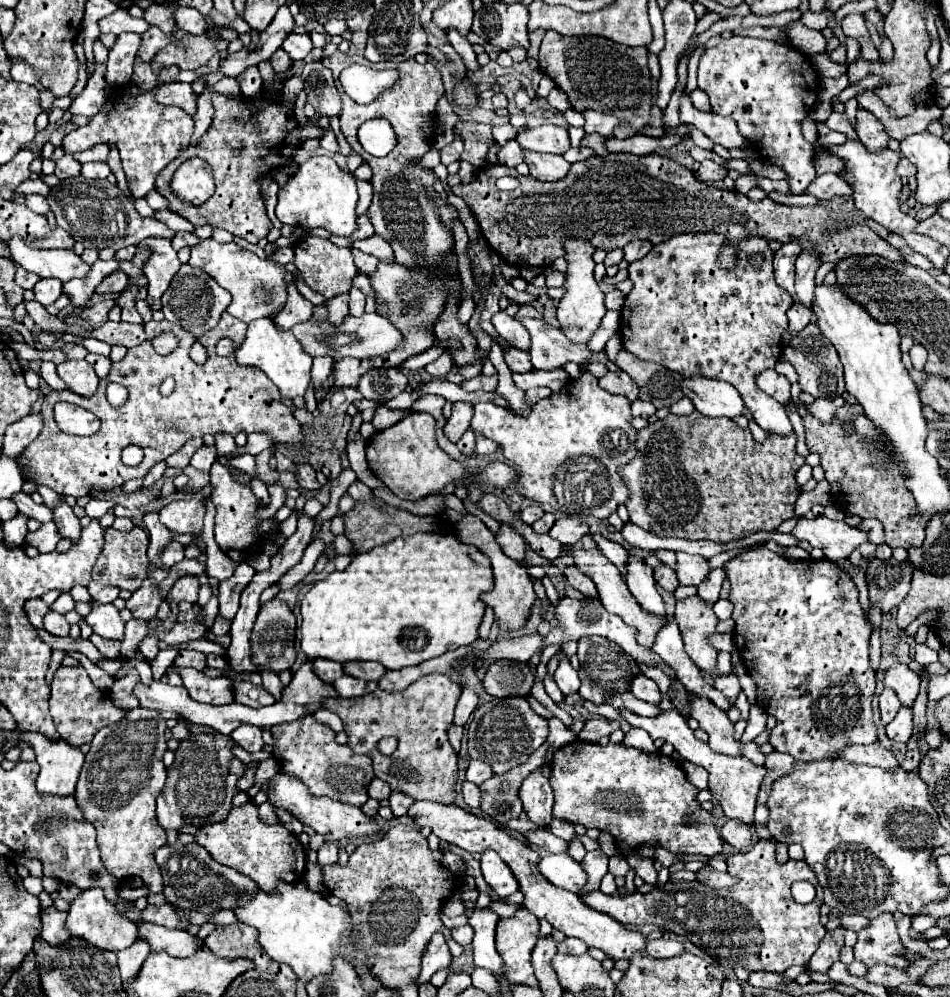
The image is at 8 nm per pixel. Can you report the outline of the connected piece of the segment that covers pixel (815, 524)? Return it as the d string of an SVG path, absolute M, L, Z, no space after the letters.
M799 517L791 535L799 541L809 541L811 547L819 547L827 559L839 561L847 559L853 549L867 541L867 533L851 527L843 521L833 521L827 517Z

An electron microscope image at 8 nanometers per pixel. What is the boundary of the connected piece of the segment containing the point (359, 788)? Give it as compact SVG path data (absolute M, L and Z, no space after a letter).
M307 715L305 719L293 723L281 723L271 727L273 733L273 757L281 765L281 773L303 781L311 795L329 797L333 801L351 803L361 807L369 795L367 787L373 781L373 765L367 755L353 753L347 745L335 743L335 731L315 717Z

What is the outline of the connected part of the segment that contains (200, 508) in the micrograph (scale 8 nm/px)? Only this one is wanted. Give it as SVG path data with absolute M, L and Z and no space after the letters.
M183 499L165 505L163 511L159 513L159 519L173 533L197 535L203 529L203 515L205 515L205 505L201 505L201 501Z

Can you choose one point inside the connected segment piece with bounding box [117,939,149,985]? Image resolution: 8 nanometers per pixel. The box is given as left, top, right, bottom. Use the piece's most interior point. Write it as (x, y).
(131, 960)

